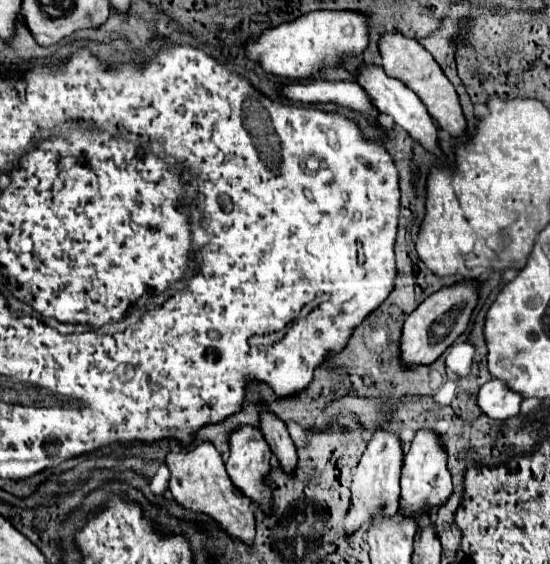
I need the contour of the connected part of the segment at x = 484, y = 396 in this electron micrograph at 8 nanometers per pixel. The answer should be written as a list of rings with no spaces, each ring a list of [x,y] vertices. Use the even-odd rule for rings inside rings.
[[[489,380],[479,388],[477,394],[477,406],[481,412],[493,420],[507,420],[511,416],[519,414],[521,396],[513,390],[509,390],[503,382]]]

